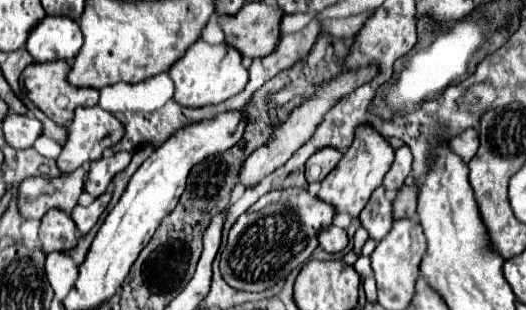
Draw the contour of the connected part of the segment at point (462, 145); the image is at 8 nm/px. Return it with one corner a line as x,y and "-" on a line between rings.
467,129
459,137
453,137
453,141
449,141
449,145
465,163
469,163
469,159
477,153
477,133
473,129

